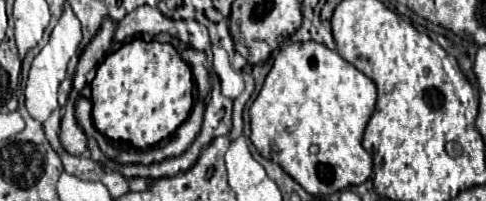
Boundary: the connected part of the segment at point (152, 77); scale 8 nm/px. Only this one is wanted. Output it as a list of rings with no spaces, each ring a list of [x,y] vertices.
[[[133,40],[109,54],[91,82],[95,128],[111,140],[153,148],[169,138],[193,108],[193,76],[187,62],[171,44]]]

